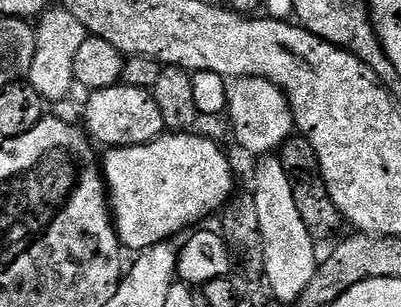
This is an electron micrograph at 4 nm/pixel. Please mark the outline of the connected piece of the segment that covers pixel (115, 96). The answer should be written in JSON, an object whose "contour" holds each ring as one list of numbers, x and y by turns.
{"contour":[[117,83,107,88,93,90,86,103,86,125,89,136,101,146,133,147,146,144,165,132,161,110,151,90]]}

